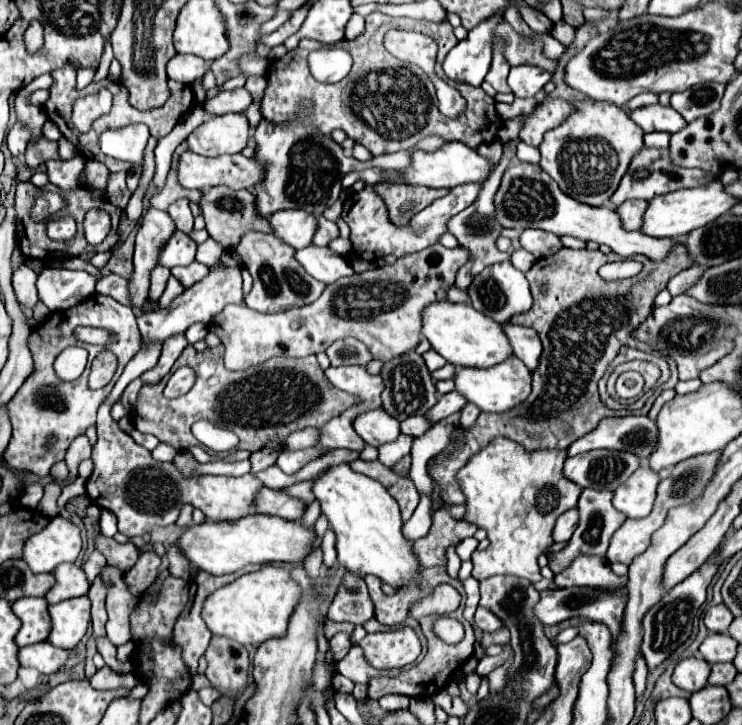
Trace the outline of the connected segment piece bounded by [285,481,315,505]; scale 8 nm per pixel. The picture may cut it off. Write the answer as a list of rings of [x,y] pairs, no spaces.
[[[303,481],[303,483],[295,483],[295,485],[291,485],[291,487],[287,487],[285,491],[289,493],[289,495],[295,495],[297,499],[301,499],[301,501],[305,501],[305,505],[309,505],[315,497],[313,497],[313,485],[311,485],[313,481]]]

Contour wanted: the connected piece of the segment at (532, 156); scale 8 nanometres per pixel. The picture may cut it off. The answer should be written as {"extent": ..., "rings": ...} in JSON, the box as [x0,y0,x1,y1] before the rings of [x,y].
{"extent":[517,141,539,163],"rings":[[[523,141],[517,145],[517,159],[525,163],[539,163],[539,149],[525,145]]]}

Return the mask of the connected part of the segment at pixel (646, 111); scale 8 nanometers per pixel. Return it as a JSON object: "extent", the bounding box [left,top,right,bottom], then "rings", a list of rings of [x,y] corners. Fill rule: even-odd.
{"extent":[631,105,687,133],"rings":[[[649,105],[649,107],[641,107],[631,111],[631,119],[645,131],[665,131],[665,133],[677,133],[681,131],[687,123],[685,119],[679,117],[677,111],[673,111],[671,107],[665,105]]]}

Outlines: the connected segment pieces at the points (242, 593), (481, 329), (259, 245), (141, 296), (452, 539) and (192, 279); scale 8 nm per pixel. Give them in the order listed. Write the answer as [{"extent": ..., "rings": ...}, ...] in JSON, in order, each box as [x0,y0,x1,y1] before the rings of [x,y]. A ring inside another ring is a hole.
[{"extent":[203,565,301,647],"rings":[[[263,565],[257,573],[239,577],[237,581],[211,593],[203,605],[203,619],[213,635],[235,639],[241,645],[259,647],[267,639],[283,637],[287,633],[289,617],[301,601],[301,585],[289,571],[275,565]]]},{"extent":[423,301,513,369],"rings":[[[437,301],[429,305],[423,313],[423,335],[429,339],[433,349],[455,367],[487,369],[513,355],[503,327],[495,323],[491,317],[481,315],[469,303]]]},{"extent":[235,233,325,313],"rings":[[[247,233],[235,251],[241,257],[241,263],[245,269],[249,269],[253,277],[253,289],[245,297],[245,305],[249,309],[255,309],[259,313],[277,313],[279,309],[289,307],[301,307],[313,303],[325,289],[325,285],[317,283],[295,259],[295,249],[289,247],[285,241],[277,239],[275,235],[265,233]]]},{"extent":[129,207,177,307],"rings":[[[151,207],[139,225],[135,239],[135,255],[133,255],[133,273],[129,277],[129,295],[131,307],[141,307],[149,293],[149,273],[157,265],[157,257],[163,245],[177,231],[173,219],[167,211],[159,211]]]},{"extent":[413,509,477,567],"rings":[[[445,509],[433,513],[431,531],[413,543],[415,553],[423,567],[445,565],[447,563],[447,549],[459,545],[463,539],[471,537],[477,531],[473,523],[453,519]]]},{"extent":[171,261,209,289],"rings":[[[193,261],[193,263],[187,265],[187,267],[173,267],[173,269],[171,269],[171,275],[173,275],[185,289],[189,289],[193,283],[201,281],[207,273],[209,273],[209,267],[203,265],[203,263],[199,263],[199,261]]]}]

